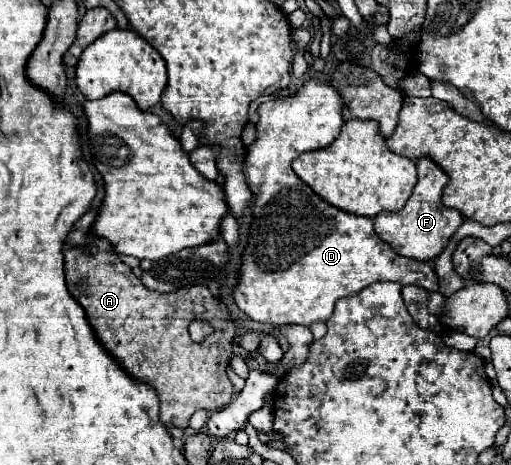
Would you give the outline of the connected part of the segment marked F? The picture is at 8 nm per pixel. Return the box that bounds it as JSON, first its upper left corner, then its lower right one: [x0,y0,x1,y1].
[374,157,464,261]

